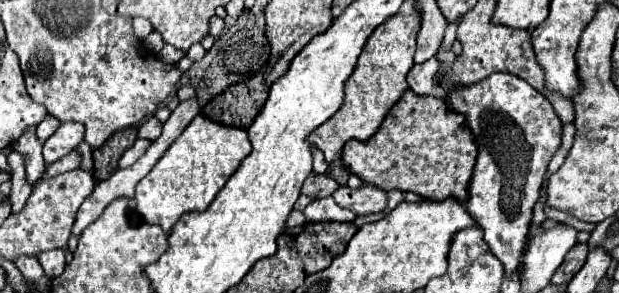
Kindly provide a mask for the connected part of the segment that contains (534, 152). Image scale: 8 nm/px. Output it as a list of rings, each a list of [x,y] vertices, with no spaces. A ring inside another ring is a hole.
[[[494,73],[476,85],[456,89],[448,95],[448,105],[452,111],[466,115],[480,147],[466,209],[484,229],[484,241],[502,261],[504,273],[512,275],[520,267],[520,257],[526,249],[532,209],[540,197],[544,171],[560,147],[562,123],[544,95],[510,73]]]

